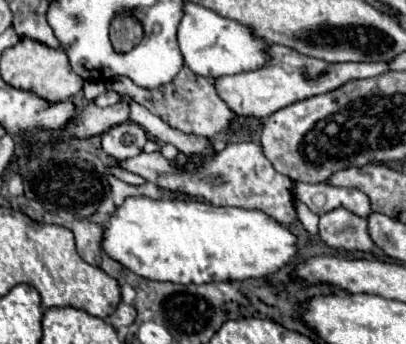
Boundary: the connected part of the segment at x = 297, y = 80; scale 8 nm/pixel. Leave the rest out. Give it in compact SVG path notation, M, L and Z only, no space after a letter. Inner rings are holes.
M272 44L268 46L270 60L252 72L232 74L232 76L218 76L212 80L212 86L216 94L238 114L244 118L268 118L280 108L286 108L298 100L306 100L316 94L332 92L334 88L340 88L344 82L352 78L370 78L386 72L386 62L342 62L332 64L326 60L318 60L312 56L298 54L286 46Z

